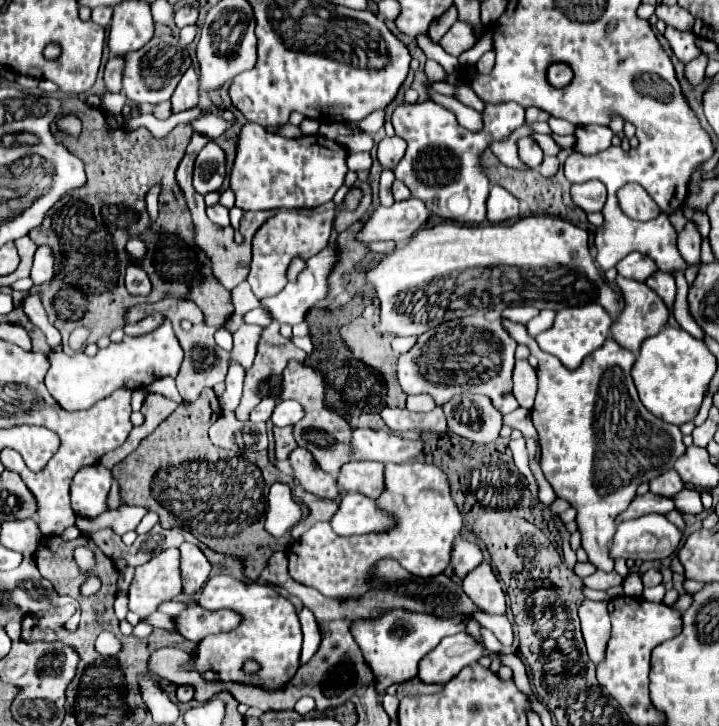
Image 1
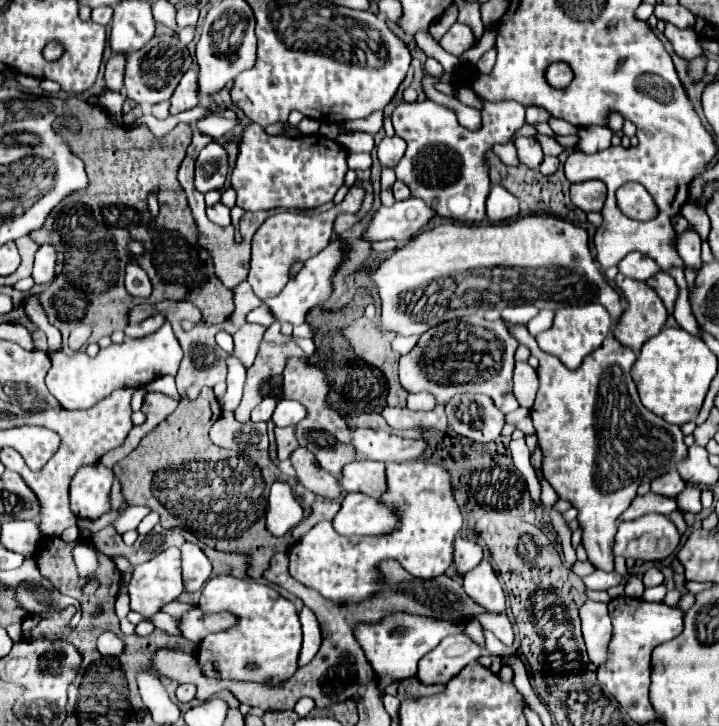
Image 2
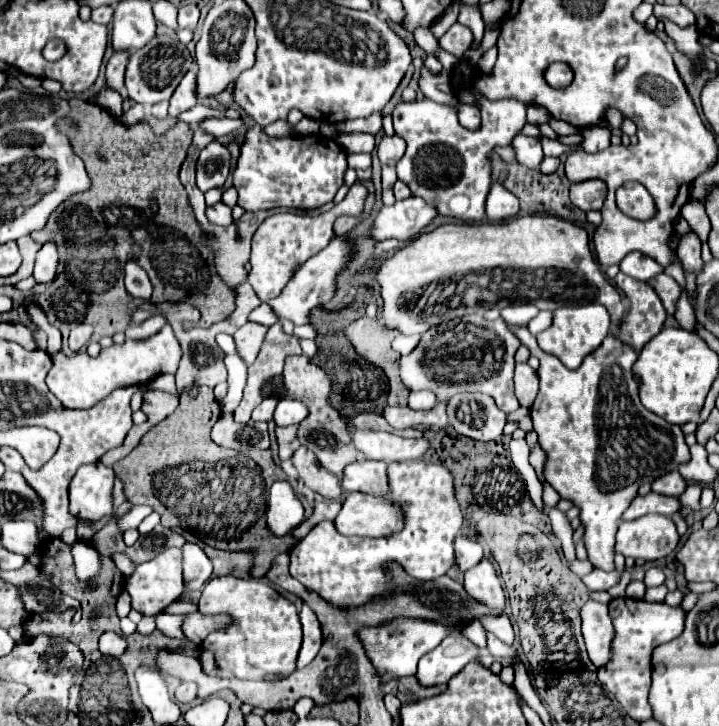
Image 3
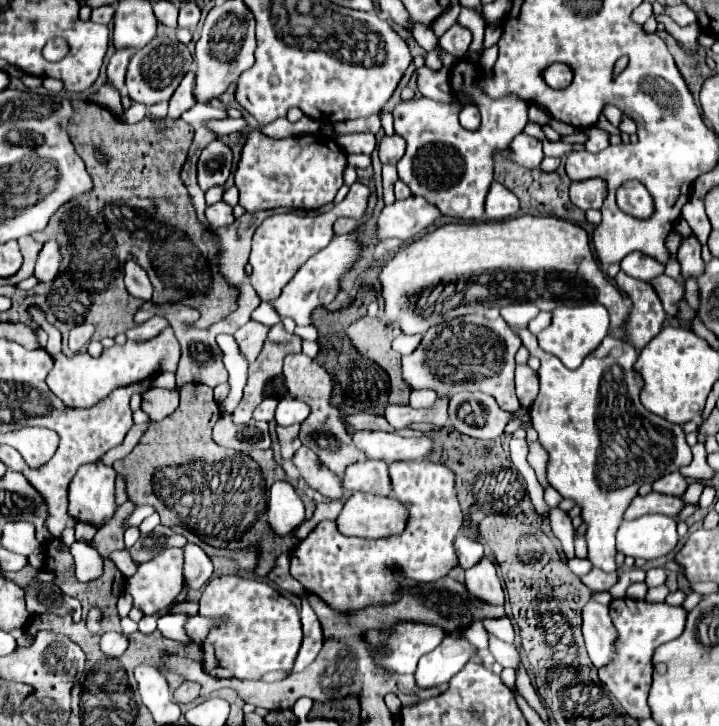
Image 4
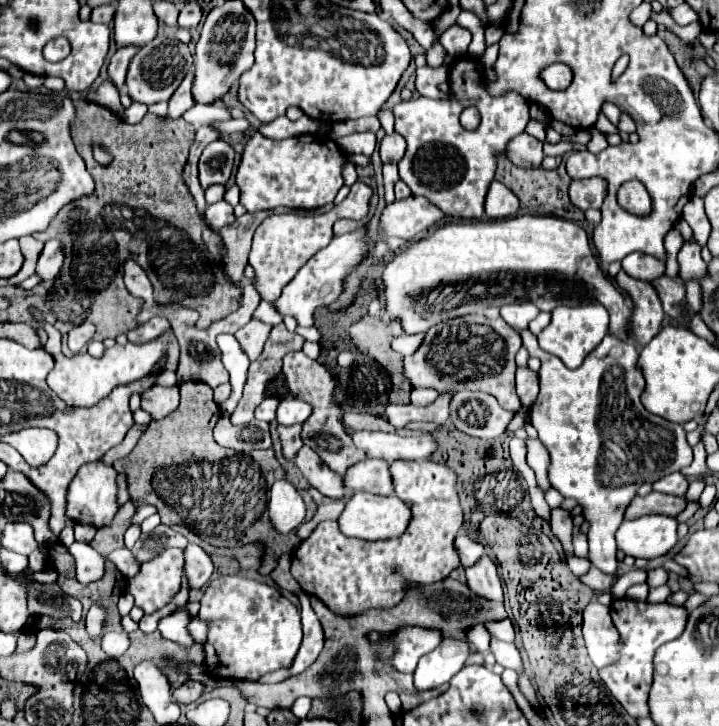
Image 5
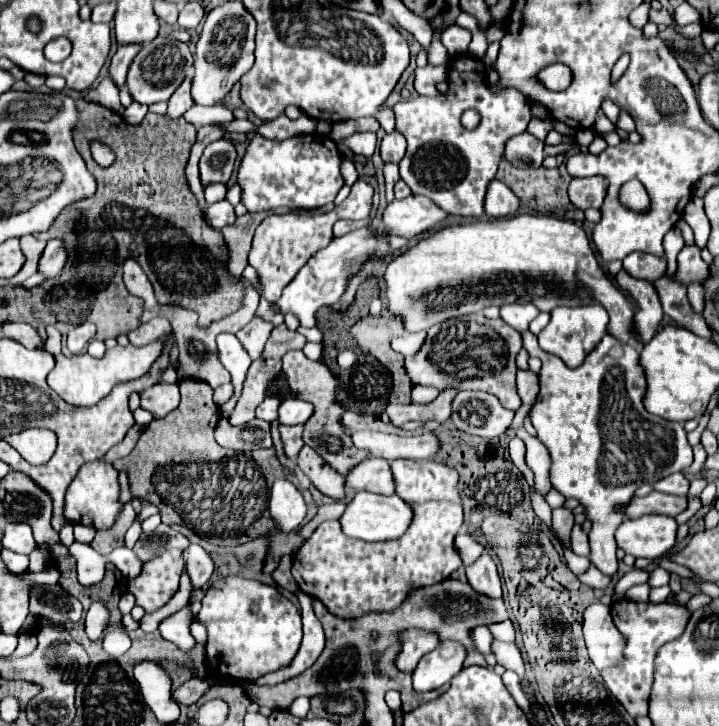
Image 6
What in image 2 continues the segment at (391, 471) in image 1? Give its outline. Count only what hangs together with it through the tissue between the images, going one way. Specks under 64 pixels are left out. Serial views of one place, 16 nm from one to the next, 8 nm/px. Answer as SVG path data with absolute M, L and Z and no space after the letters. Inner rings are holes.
M404 462L404 464L388 464L386 466L386 484L388 490L384 496L388 496L388 504L394 508L400 528L390 534L382 536L338 536L338 534L328 534L328 529L333 529L331 521L318 522L314 528L310 528L300 540L298 546L294 544L290 548L290 574L294 580L300 584L318 590L322 596L332 598L336 602L360 602L366 598L370 592L380 590L382 580L376 572L378 562L382 560L398 560L412 576L416 578L436 578L446 572L446 568L452 564L452 542L456 534L462 528L462 514L458 504L452 498L452 486L450 486L450 476L446 470L442 470L436 464L430 462Z

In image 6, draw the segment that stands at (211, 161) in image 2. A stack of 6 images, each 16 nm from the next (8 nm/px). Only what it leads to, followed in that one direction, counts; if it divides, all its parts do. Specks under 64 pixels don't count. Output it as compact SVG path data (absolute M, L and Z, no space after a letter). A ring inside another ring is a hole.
M216 140L206 146L200 158L200 182L202 186L222 182L226 184L232 176L236 162L236 150L228 140Z

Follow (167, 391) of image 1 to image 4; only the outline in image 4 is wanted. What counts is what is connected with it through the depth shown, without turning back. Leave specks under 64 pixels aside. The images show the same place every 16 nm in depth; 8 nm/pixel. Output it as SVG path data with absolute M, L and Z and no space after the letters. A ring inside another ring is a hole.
M164 372L159 374L154 380L151 387L159 387L168 390L174 390L176 388L176 377L175 374L170 372Z

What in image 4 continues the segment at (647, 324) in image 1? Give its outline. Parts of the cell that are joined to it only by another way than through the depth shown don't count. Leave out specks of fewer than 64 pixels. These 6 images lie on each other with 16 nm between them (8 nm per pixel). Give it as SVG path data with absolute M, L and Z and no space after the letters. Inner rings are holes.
M618 272L614 280L616 280L616 286L632 302L630 312L622 326L620 338L632 344L640 352L660 332L666 320L666 312L660 304L660 298L654 294L654 290L648 284L642 284L640 280L632 280L622 272Z

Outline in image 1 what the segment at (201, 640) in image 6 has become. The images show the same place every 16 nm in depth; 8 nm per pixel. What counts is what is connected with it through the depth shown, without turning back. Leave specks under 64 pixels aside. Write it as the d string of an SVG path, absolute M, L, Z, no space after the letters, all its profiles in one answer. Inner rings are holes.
M186 602L186 610L174 618L176 630L190 642L198 644L210 634L230 632L240 624L240 614L231 610L208 612L198 602Z

